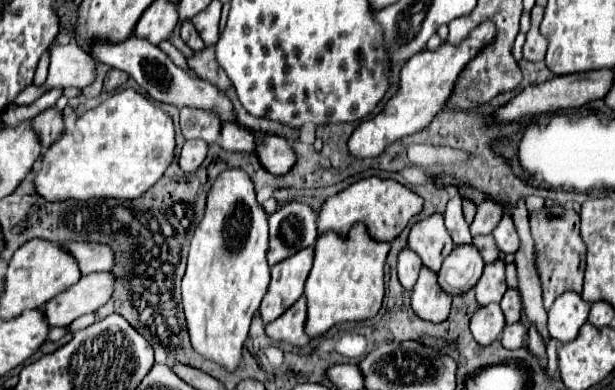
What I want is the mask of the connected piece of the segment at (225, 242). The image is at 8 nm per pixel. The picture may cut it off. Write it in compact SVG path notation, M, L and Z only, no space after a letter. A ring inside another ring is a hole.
M243 170L221 172L207 194L205 216L201 224L195 228L181 290L183 290L183 310L187 318L187 330L195 352L199 352L203 358L211 362L217 362L229 372L237 370L237 366L241 364L243 344L249 334L247 326L251 324L271 280L271 268L265 258L269 241L268 233L268 215L255 200L253 182L247 176L247 172Z

